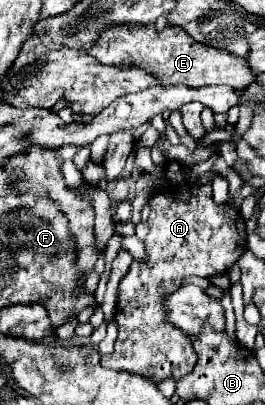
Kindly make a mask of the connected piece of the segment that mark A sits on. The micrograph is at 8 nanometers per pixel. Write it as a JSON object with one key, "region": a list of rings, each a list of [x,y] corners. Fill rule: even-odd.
{"region":[[[170,182],[156,184],[148,204],[150,234],[144,240],[148,262],[132,262],[130,272],[120,282],[120,300],[114,318],[118,324],[118,340],[114,352],[102,356],[102,366],[140,374],[152,382],[164,378],[180,380],[192,372],[196,354],[190,336],[182,334],[182,330],[174,330],[174,326],[166,322],[162,298],[174,294],[190,274],[210,278],[236,264],[246,250],[246,222],[232,204],[216,204],[210,186],[196,188],[188,200],[180,200]]]}

